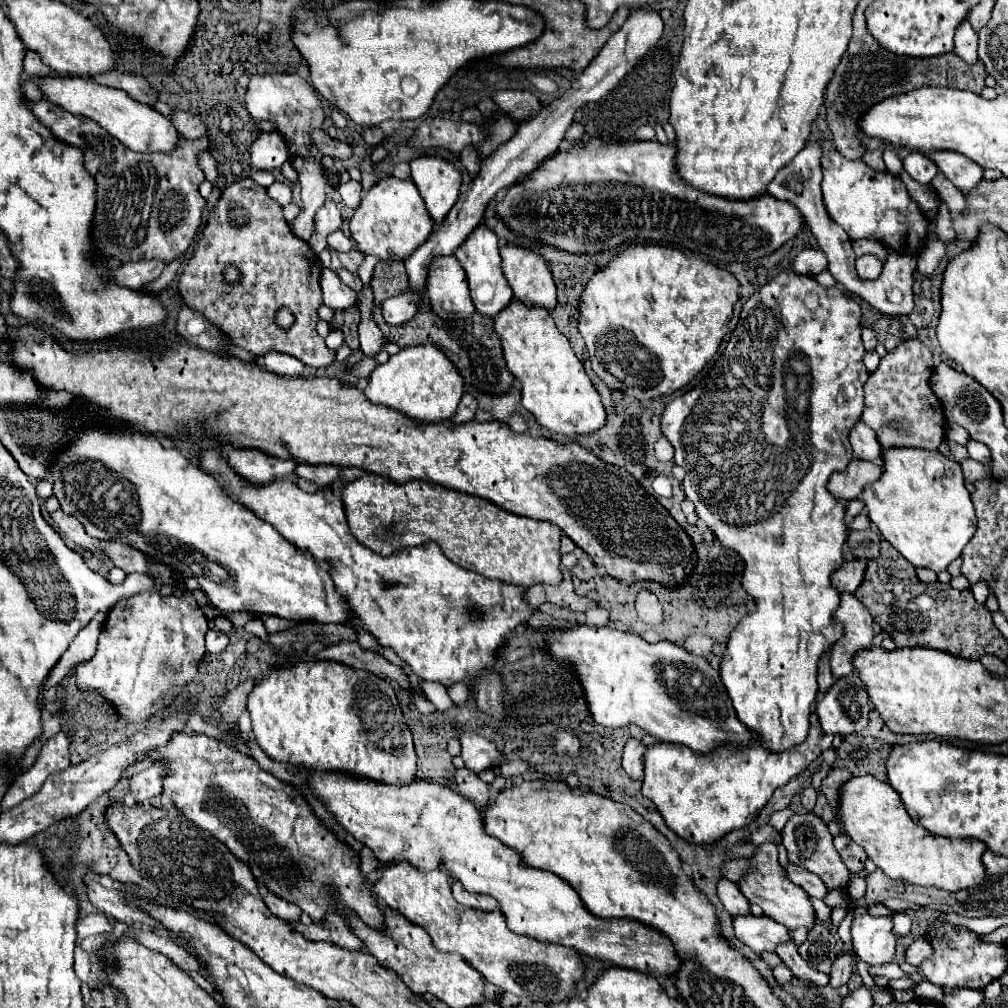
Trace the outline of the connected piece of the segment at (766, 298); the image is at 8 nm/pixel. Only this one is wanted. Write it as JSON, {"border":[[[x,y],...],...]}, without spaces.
{"border":[[[792,270],[782,272],[774,280],[764,284],[758,292],[754,292],[744,302],[742,312],[740,312],[740,320],[738,320],[736,328],[732,330],[730,340],[728,340],[722,356],[712,364],[710,372],[690,392],[668,402],[664,406],[664,412],[660,418],[660,430],[668,438],[668,442],[674,446],[674,462],[686,470],[682,486],[684,486],[688,500],[694,502],[696,514],[706,522],[706,526],[716,534],[716,538],[724,546],[736,550],[746,562],[746,570],[742,574],[742,586],[754,598],[756,610],[750,612],[748,616],[744,616],[742,622],[730,634],[730,642],[728,642],[726,654],[722,658],[720,676],[722,676],[722,682],[728,690],[728,696],[732,700],[732,706],[734,706],[740,722],[750,732],[756,734],[758,742],[764,748],[768,748],[772,752],[784,752],[792,746],[798,746],[808,736],[808,718],[812,712],[812,702],[816,700],[816,692],[818,692],[818,682],[816,682],[818,660],[820,660],[822,652],[828,650],[830,644],[842,636],[840,622],[834,622],[834,618],[832,618],[834,608],[838,606],[840,598],[838,598],[838,592],[834,590],[834,586],[830,584],[830,576],[844,562],[842,546],[844,546],[844,536],[846,536],[846,528],[844,528],[846,506],[844,506],[844,502],[836,500],[828,492],[826,484],[828,484],[832,472],[844,470],[848,466],[848,462],[852,460],[852,448],[846,442],[848,430],[856,424],[856,420],[860,420],[860,414],[864,408],[862,388],[864,388],[864,382],[868,380],[868,370],[862,364],[864,346],[862,346],[862,338],[860,338],[860,328],[862,328],[860,306],[854,300],[846,298],[838,288],[822,288],[812,276],[798,276]]]}

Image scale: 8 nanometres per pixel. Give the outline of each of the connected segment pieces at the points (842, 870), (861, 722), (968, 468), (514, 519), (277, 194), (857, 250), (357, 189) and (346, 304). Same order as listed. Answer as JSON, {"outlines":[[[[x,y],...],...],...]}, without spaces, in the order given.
{"outlines":[[[[812,812],[794,814],[782,830],[782,844],[788,852],[788,860],[792,864],[798,864],[798,866],[808,868],[810,872],[818,874],[820,880],[824,882],[826,890],[836,890],[836,888],[848,884],[848,880],[850,880],[848,868],[844,866],[844,862],[840,862],[840,856],[836,854],[836,848],[832,846],[832,834],[828,832],[828,826],[816,814],[812,814]]],[[[856,674],[836,680],[816,702],[816,714],[824,732],[840,736],[862,730],[868,724],[870,710],[868,694]]],[[[966,458],[960,462],[960,466],[964,472],[964,478],[970,482],[976,482],[976,480],[990,476],[990,464],[980,464],[980,462],[974,462],[972,458]]],[[[364,474],[358,480],[350,482],[342,490],[342,502],[346,510],[346,520],[350,532],[358,542],[368,546],[370,550],[378,552],[380,556],[390,556],[400,546],[418,546],[424,542],[436,542],[444,556],[450,558],[454,564],[462,566],[464,570],[478,572],[486,578],[496,578],[500,582],[516,584],[516,586],[532,586],[532,584],[560,584],[560,528],[542,522],[530,520],[524,516],[510,514],[498,508],[492,502],[482,498],[474,498],[468,494],[460,494],[456,490],[448,490],[444,486],[434,486],[432,482],[412,480],[408,484],[394,484],[392,480],[384,480],[376,474]]],[[[274,182],[272,186],[266,188],[266,192],[268,192],[268,196],[270,196],[274,202],[278,202],[280,206],[286,206],[286,204],[290,202],[290,198],[292,198],[292,190],[290,190],[290,186],[284,184],[284,182]]],[[[860,239],[853,241],[852,247],[856,257],[860,257],[865,254],[874,254],[882,263],[884,263],[888,256],[883,245],[880,242],[876,242],[876,240]]],[[[348,180],[346,184],[340,184],[340,186],[338,186],[338,192],[340,192],[340,196],[344,198],[344,204],[346,204],[348,208],[352,208],[352,210],[360,204],[362,194],[364,194],[360,182],[354,182],[354,180]]],[[[322,268],[320,288],[322,288],[324,304],[328,308],[332,308],[332,310],[346,310],[346,308],[350,308],[350,306],[356,304],[356,292],[352,288],[348,288],[336,276],[336,272],[332,272],[330,268]]]]}

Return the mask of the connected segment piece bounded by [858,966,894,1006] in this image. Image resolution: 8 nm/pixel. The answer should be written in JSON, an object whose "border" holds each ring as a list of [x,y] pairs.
{"border":[[[858,966],[858,968],[860,968],[860,974],[862,974],[862,978],[864,978],[864,986],[872,992],[874,1004],[880,1004],[880,1006],[890,1004],[890,1002],[894,1000],[894,998],[892,998],[892,992],[886,990],[886,988],[882,988],[882,986],[876,986],[874,980],[872,980],[872,976],[870,976],[866,970],[862,970],[862,966]]]}

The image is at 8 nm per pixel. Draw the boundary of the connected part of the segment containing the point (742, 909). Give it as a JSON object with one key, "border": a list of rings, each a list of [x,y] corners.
{"border":[[[722,878],[718,882],[718,896],[724,904],[724,908],[732,914],[732,916],[738,916],[738,914],[748,914],[750,910],[750,904],[748,900],[744,898],[744,894],[738,890],[738,886],[726,878]]]}

